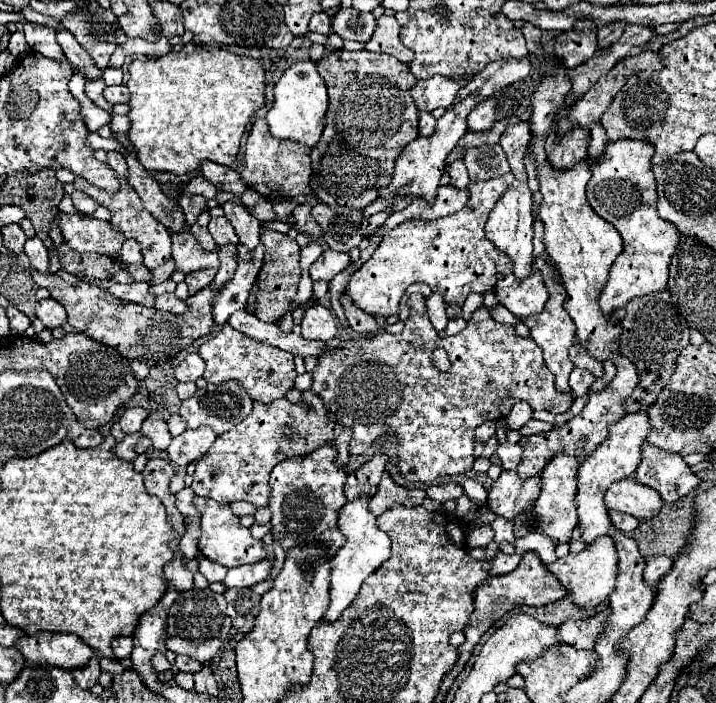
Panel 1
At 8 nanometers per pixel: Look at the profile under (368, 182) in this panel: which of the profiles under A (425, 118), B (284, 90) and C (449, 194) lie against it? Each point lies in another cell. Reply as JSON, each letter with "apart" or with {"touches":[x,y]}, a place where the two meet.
{"A":{"touches":[417,124]},"B":{"touches":[327,102]},"C":"apart"}

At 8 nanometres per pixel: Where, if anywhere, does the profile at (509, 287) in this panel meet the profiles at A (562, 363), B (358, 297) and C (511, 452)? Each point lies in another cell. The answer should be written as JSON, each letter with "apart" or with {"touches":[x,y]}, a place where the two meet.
{"A":{"touches":[537,313]},"B":{"touches":[501,274]},"C":"apart"}

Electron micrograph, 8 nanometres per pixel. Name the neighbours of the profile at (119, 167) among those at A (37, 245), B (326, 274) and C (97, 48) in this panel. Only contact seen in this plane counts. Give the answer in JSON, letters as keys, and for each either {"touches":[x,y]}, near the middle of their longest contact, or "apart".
{"A":"apart","B":"apart","C":"apart"}

